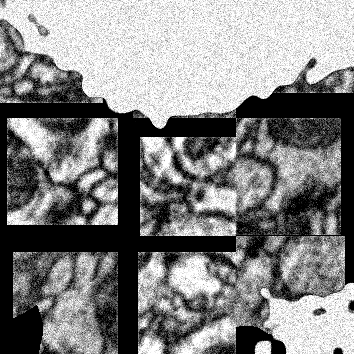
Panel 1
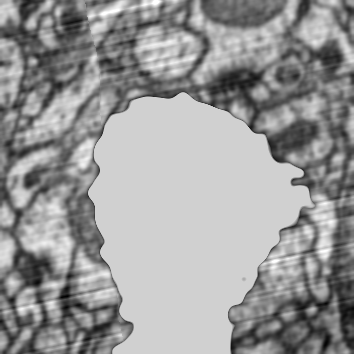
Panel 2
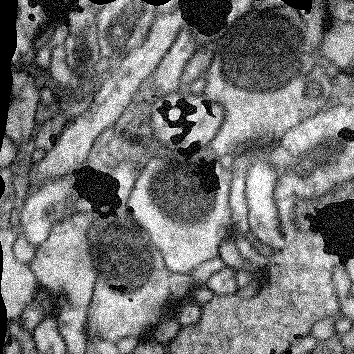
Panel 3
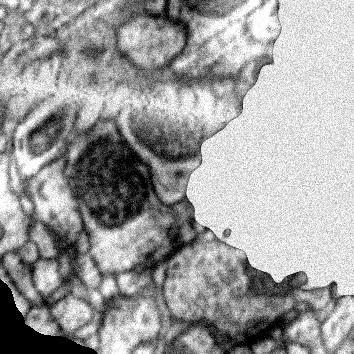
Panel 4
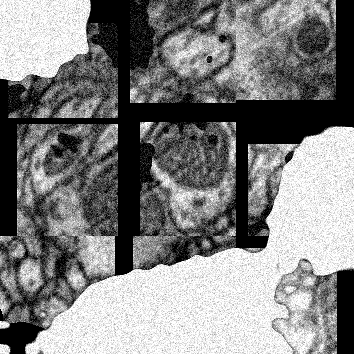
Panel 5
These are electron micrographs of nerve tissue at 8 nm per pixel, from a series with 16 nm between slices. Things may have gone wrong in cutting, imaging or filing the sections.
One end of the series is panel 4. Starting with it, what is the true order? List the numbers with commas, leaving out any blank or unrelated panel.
4, 5, 2, 3, 1

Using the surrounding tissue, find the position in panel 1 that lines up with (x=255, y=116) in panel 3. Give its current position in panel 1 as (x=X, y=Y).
(x=307, y=171)

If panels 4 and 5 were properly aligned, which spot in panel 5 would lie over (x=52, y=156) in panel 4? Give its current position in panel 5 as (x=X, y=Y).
(x=69, y=175)

